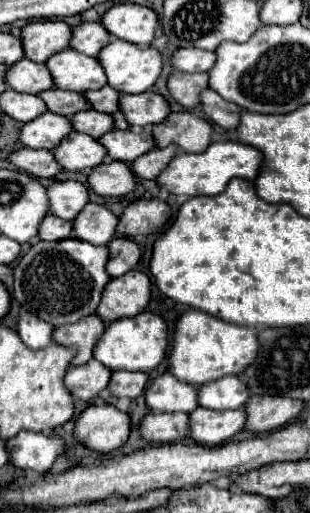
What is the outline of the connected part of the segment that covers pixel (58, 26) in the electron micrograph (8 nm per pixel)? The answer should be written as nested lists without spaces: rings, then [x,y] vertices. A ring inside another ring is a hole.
[[[63,20],[29,22],[21,30],[25,56],[33,62],[47,62],[53,54],[69,48],[71,26]]]

